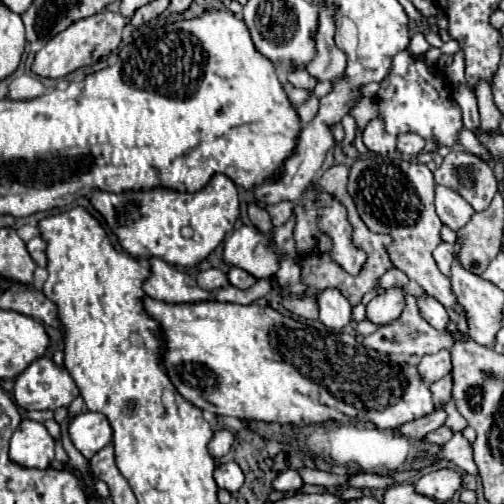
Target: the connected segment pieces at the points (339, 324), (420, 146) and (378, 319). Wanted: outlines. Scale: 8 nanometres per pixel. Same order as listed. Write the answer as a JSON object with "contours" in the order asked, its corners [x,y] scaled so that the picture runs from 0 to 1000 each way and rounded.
{"contours":[[[[643,575],[627,587],[635,603],[635,639],[659,655],[679,655],[698,635],[698,607],[671,575]]],[[[798,266],[790,270],[790,298],[806,310],[829,310],[845,290],[845,278],[829,266]]],[[[798,567],[766,571],[762,583],[750,583],[734,595],[734,603],[726,607],[726,627],[734,639],[762,647],[794,627],[802,603],[806,603],[806,579]]]]}

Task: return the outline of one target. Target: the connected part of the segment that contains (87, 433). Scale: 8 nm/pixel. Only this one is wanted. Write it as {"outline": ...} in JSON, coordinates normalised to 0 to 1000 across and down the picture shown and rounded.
{"outline":[[[163,817],[139,837],[139,873],[171,909],[179,909],[222,877],[222,845],[206,821]]]}

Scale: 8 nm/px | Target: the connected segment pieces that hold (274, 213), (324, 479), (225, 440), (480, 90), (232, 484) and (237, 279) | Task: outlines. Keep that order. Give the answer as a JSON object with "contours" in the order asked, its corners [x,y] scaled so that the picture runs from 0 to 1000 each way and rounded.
{"contours":[[[[563,397],[563,401],[552,401],[552,405],[536,405],[528,409],[528,421],[536,425],[540,433],[540,444],[544,448],[560,448],[575,429],[579,429],[579,417],[591,401],[575,401],[575,397]]],[[[599,929],[591,937],[607,960],[627,960],[627,964],[643,964],[643,968],[683,964],[698,948],[698,940],[651,940],[651,937],[615,933],[615,929]]],[[[437,853],[437,857],[425,857],[425,869],[421,869],[413,893],[425,909],[437,909],[456,893],[460,877],[464,877],[464,865],[452,853]]],[[[948,159],[944,167],[944,194],[948,194],[948,214],[952,214],[952,238],[956,238],[956,254],[964,254],[964,262],[992,262],[992,222],[984,218],[980,202],[976,202],[976,183],[972,183],[972,167],[964,159]]],[[[448,917],[429,929],[425,952],[429,952],[433,968],[448,968],[452,976],[468,976],[484,960],[484,940],[468,917]]],[[[460,528],[456,532],[456,540],[448,544],[452,548],[452,560],[460,563],[460,567],[468,567],[468,571],[496,571],[504,560],[508,560],[508,552],[500,548],[500,544],[492,544],[488,536],[480,536],[480,532],[468,532],[468,528]]]]}

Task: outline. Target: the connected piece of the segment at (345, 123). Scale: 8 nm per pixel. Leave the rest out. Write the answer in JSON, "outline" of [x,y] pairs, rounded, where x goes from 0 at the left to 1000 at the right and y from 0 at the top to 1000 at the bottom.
{"outline":[[[690,226],[690,230],[683,230],[679,234],[679,254],[683,254],[683,274],[671,282],[671,290],[675,294],[683,294],[683,290],[690,290],[690,286],[698,286],[702,282],[702,258],[706,258],[706,242],[702,242],[702,234]]]}

